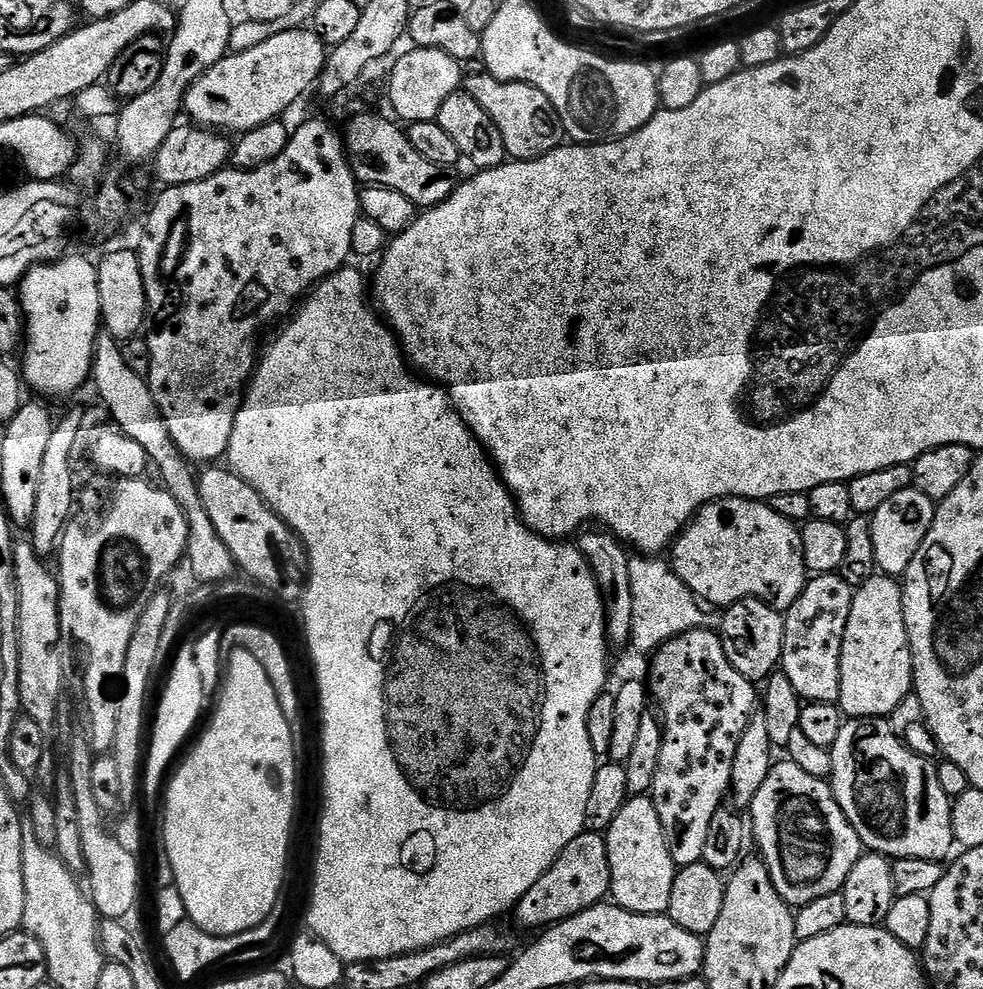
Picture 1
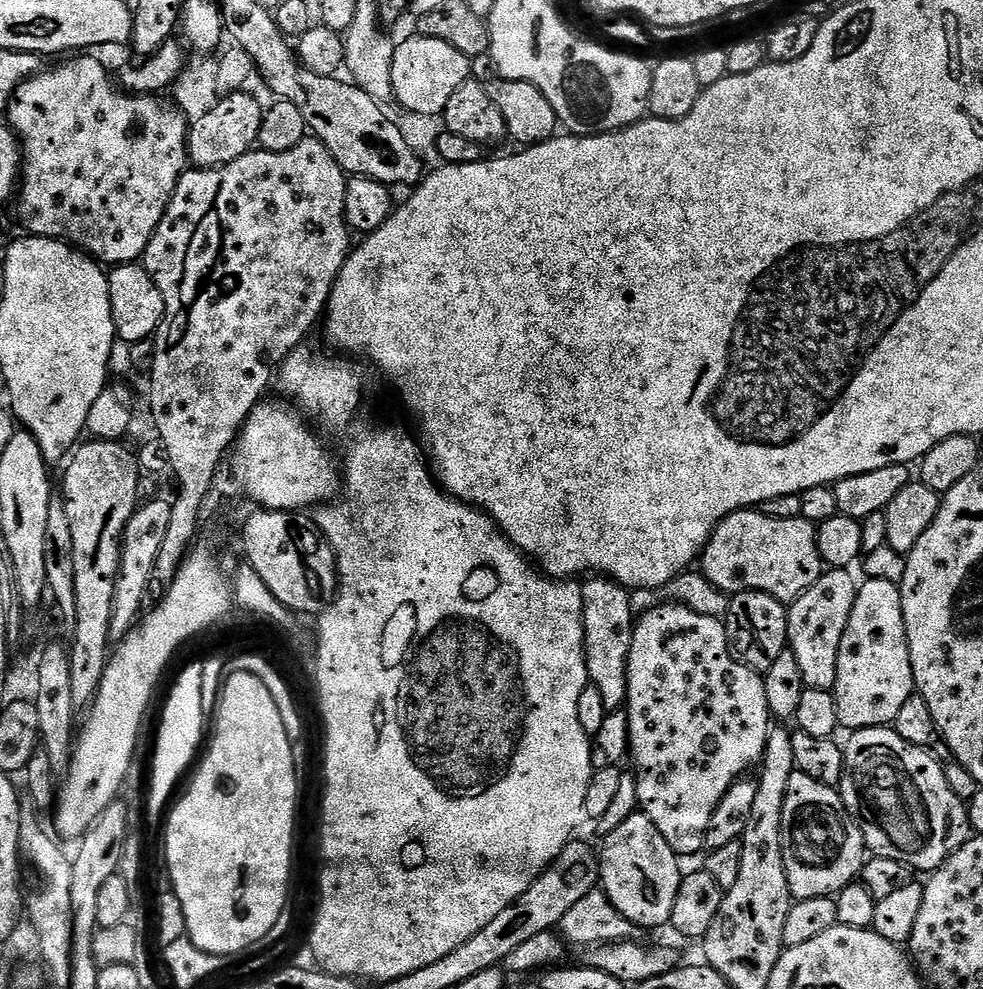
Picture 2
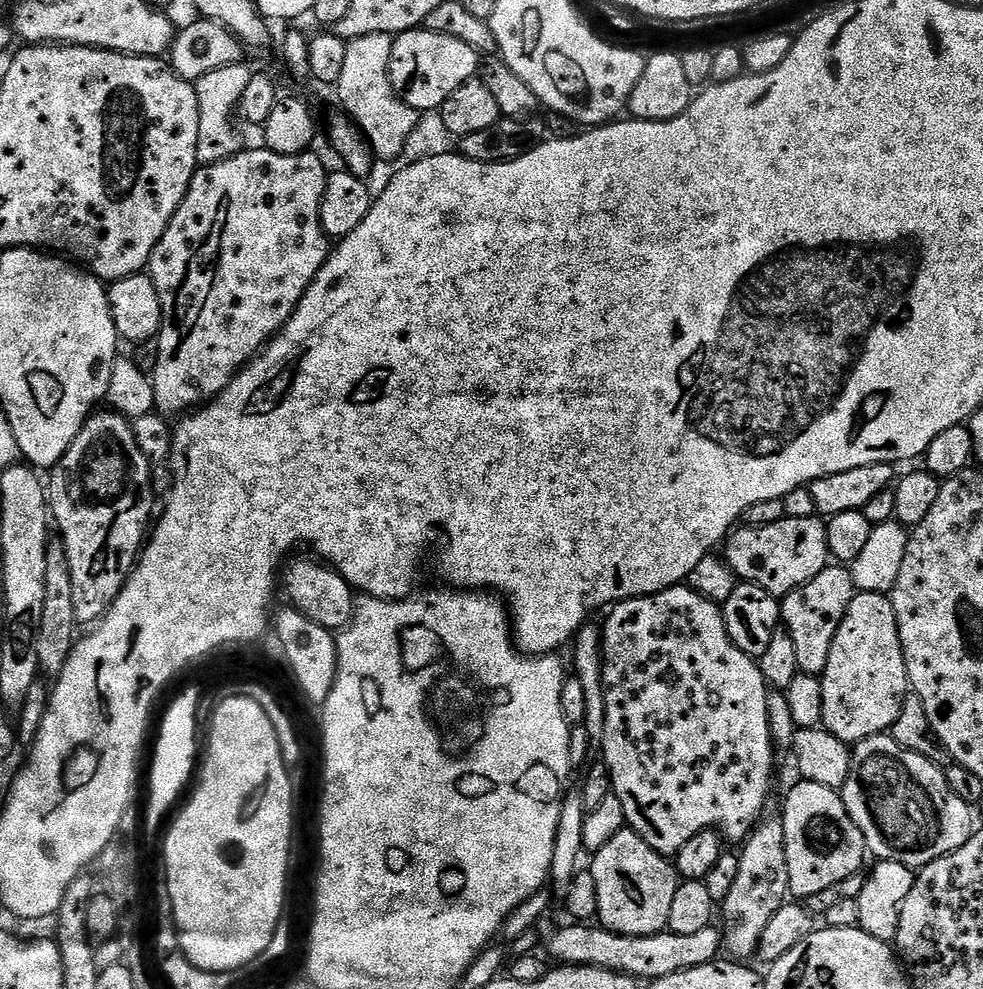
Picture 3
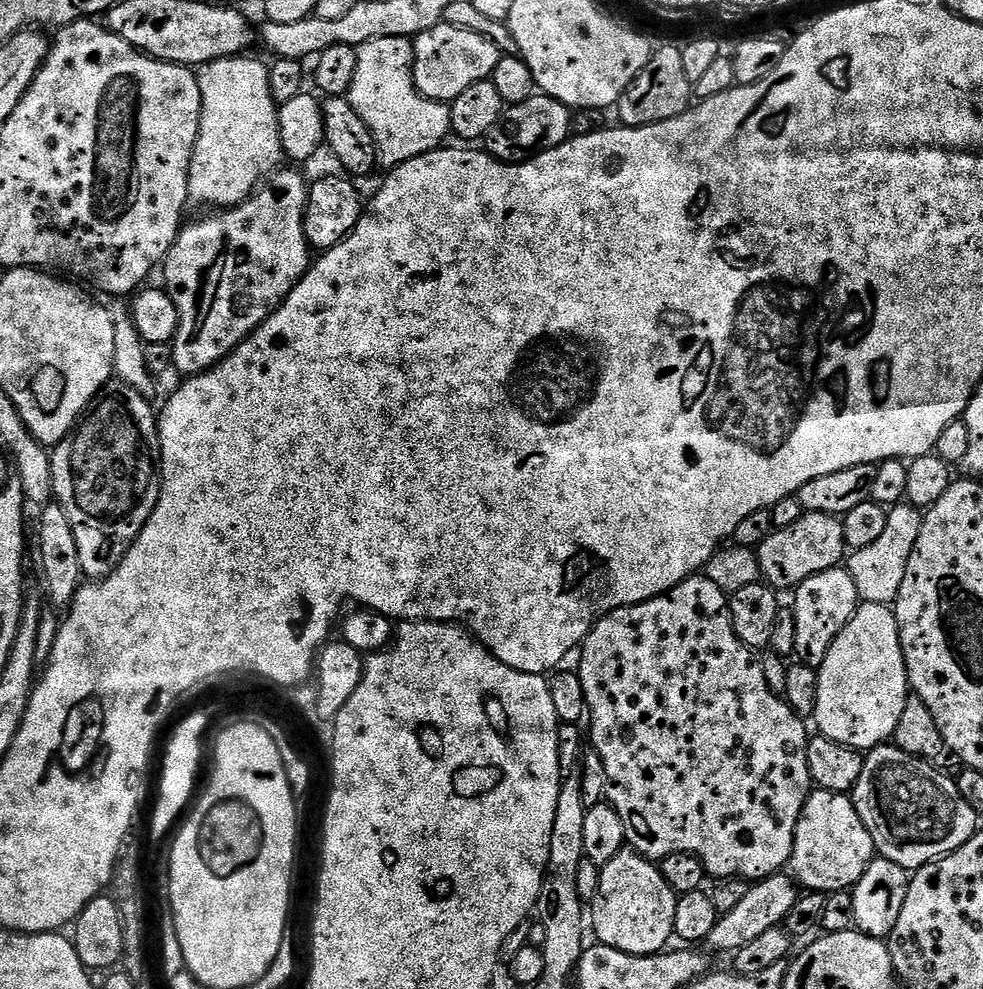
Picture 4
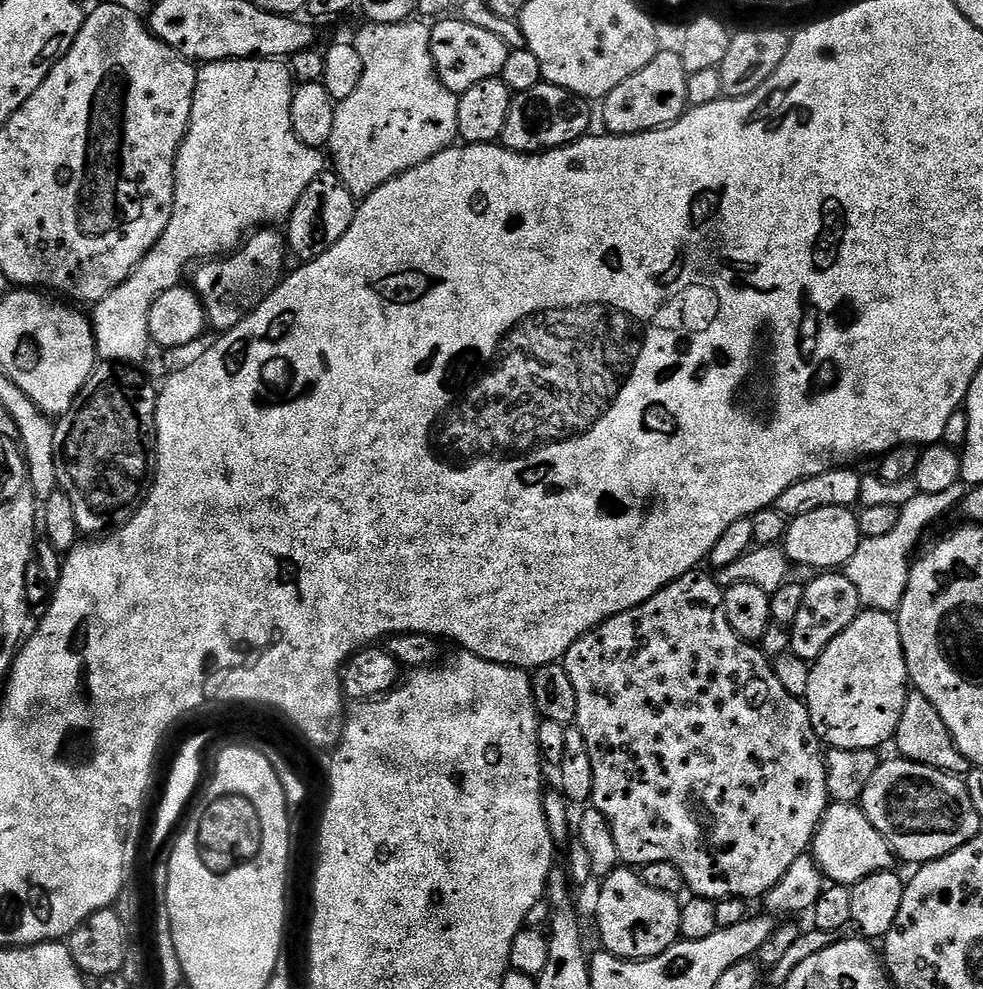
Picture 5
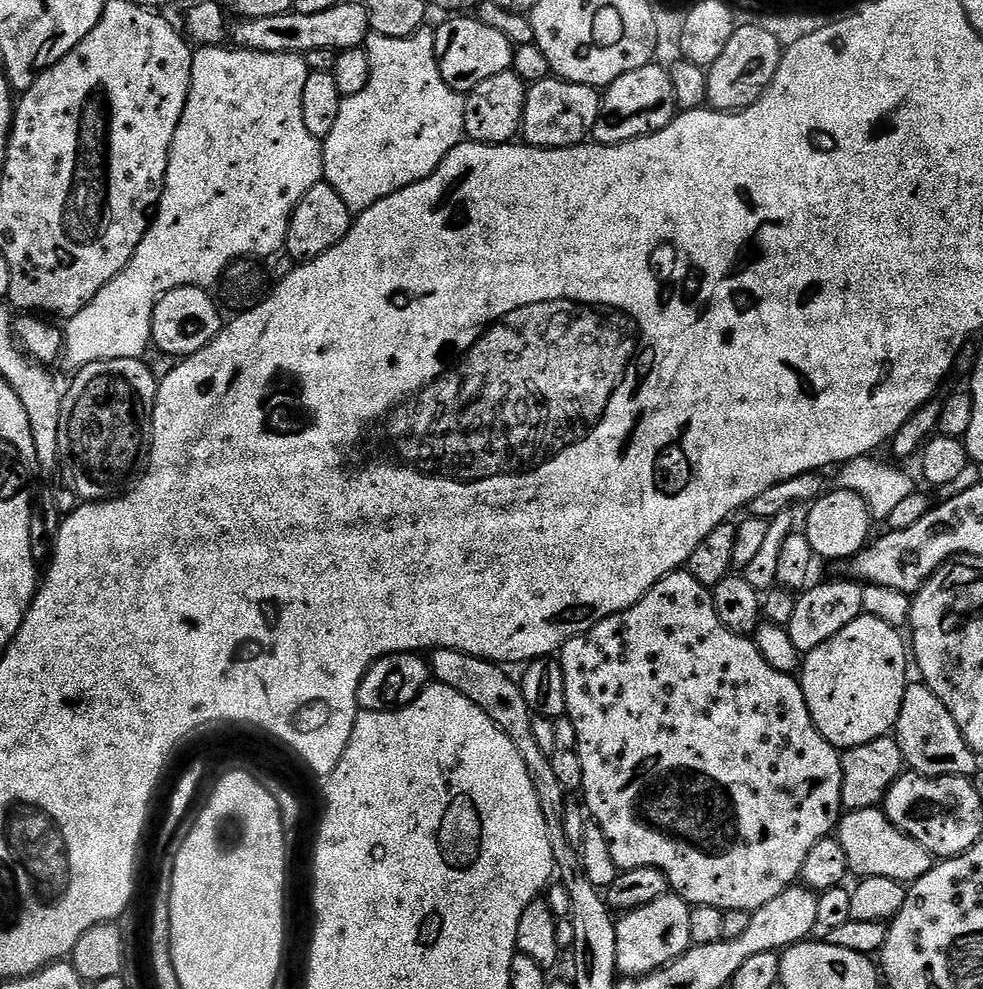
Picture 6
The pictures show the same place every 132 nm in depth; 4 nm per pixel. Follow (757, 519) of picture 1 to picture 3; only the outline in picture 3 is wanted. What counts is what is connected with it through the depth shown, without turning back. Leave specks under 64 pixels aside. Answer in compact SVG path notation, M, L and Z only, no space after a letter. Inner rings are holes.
M819 515L811 516L810 518L785 516L784 519L774 522L765 528L740 526L729 535L722 556L731 565L732 572L741 581L762 586L762 590L766 590L770 595L783 598L788 593L793 592L798 586L810 582L810 578L822 574L824 568L829 567L827 529L827 523Z

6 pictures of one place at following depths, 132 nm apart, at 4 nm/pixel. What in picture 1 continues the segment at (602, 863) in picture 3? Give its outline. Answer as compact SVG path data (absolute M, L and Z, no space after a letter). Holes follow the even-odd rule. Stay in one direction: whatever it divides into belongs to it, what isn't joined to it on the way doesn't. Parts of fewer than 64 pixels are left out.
M651 795L629 798L622 810L618 810L618 818L614 818L608 827L606 839L612 879L611 899L621 908L638 914L659 916L667 913L670 890L674 890L678 869L668 849L662 818L658 818Z

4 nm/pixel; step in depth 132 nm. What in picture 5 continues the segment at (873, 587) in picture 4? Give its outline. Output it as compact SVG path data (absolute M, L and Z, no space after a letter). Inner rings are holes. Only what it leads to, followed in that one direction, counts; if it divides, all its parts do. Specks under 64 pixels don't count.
M963 483L950 486L950 490L941 490L939 494L916 492L905 504L899 505L900 517L894 530L882 534L882 538L865 536L861 539L858 550L854 550L854 558L850 558L850 562L844 565L842 571L850 578L850 582L854 582L860 603L865 609L873 612L899 613L900 603L908 585L908 555L919 542L924 528L934 523L943 512L950 511L955 504L957 507L965 495L966 488Z

